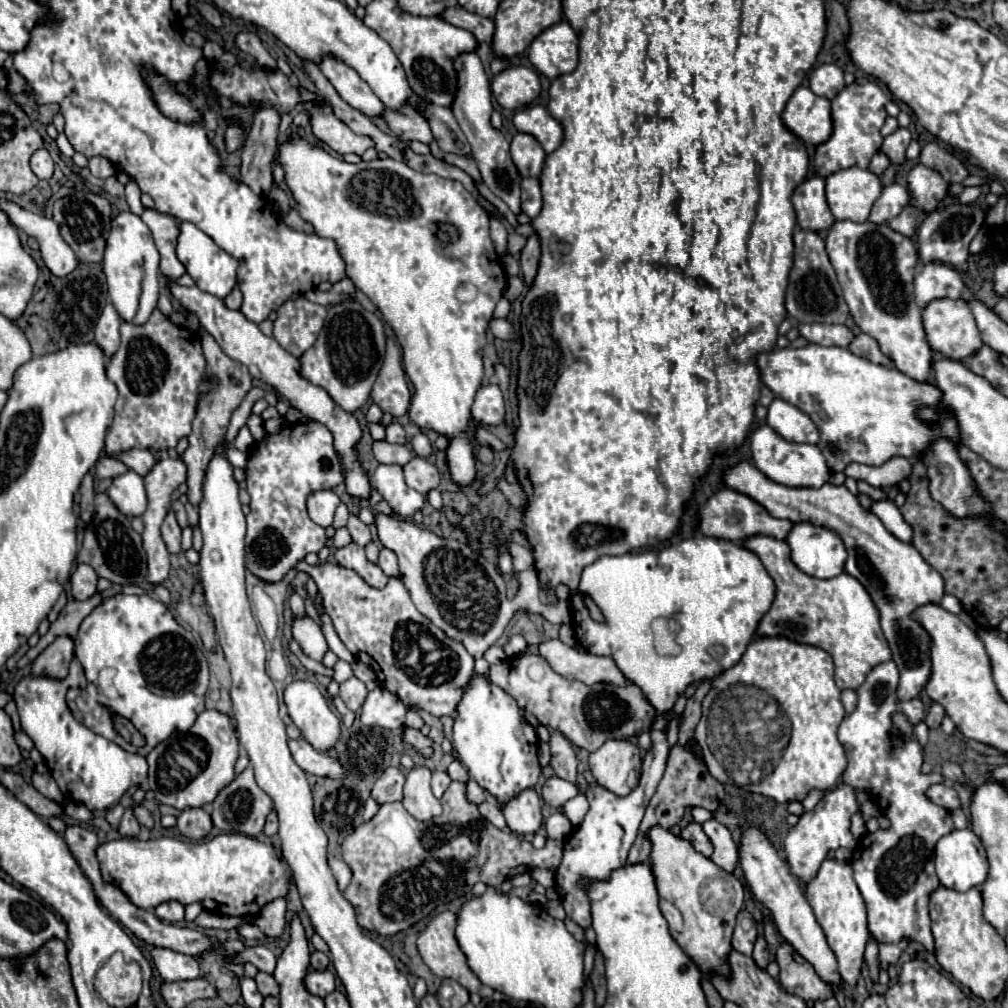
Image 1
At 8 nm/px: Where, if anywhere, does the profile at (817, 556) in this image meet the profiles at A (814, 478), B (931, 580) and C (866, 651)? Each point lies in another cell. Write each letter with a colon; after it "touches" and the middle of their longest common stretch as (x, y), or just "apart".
A: apart
B: touches (837, 536)
C: touches (806, 572)

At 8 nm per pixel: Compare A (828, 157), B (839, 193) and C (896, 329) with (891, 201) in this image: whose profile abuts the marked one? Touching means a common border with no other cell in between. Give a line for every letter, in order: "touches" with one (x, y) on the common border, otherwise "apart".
A: apart
B: touches (874, 202)
C: touches (877, 222)

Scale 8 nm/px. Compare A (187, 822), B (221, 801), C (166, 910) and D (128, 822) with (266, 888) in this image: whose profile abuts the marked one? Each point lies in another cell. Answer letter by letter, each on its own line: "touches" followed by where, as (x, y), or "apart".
A: touches (191, 840)
B: touches (241, 834)
C: touches (170, 900)
D: touches (128, 837)

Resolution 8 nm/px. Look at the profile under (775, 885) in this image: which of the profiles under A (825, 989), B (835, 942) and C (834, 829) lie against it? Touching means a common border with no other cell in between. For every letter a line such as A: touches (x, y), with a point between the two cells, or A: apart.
A: touches (808, 962)
B: touches (823, 932)
C: touches (789, 870)

